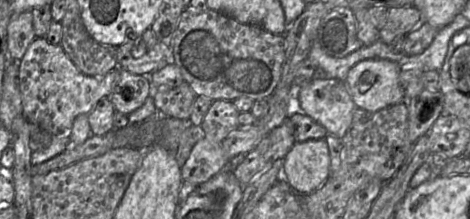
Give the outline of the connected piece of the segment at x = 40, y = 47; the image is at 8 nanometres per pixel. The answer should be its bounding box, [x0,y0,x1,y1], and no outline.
[19,38,119,137]

